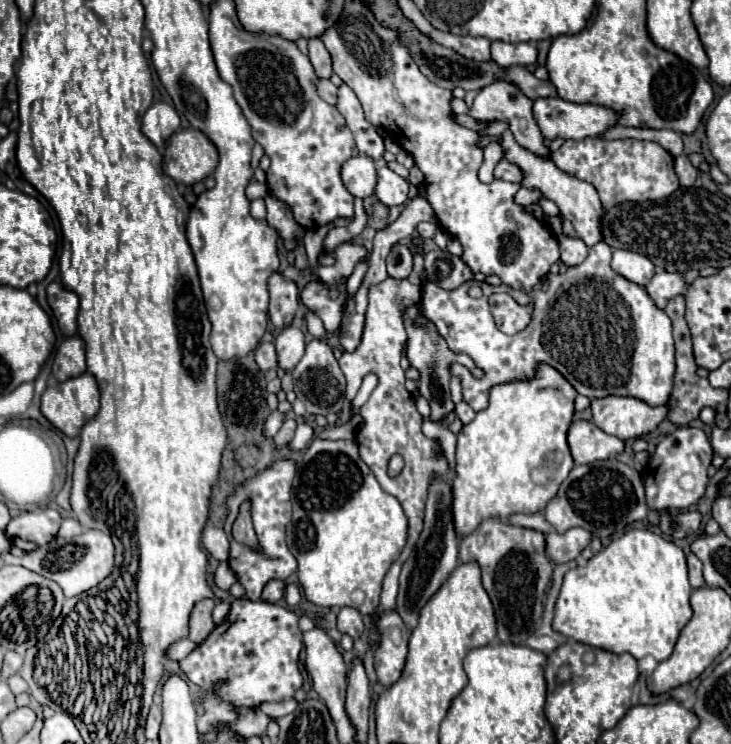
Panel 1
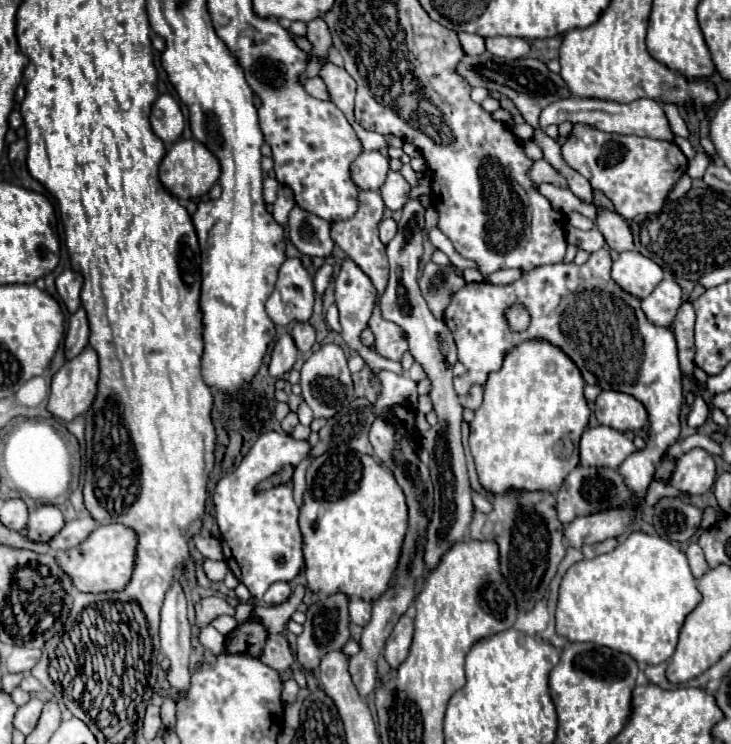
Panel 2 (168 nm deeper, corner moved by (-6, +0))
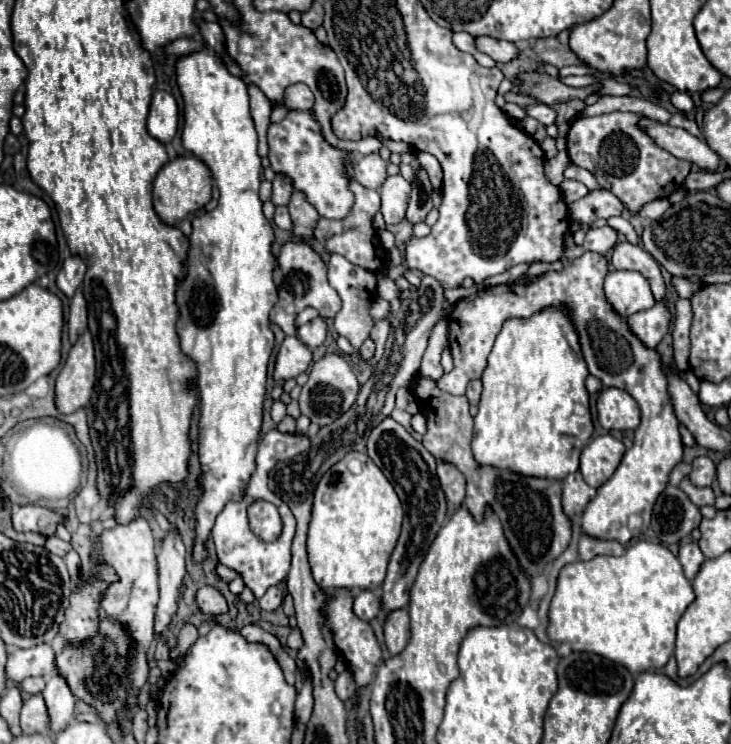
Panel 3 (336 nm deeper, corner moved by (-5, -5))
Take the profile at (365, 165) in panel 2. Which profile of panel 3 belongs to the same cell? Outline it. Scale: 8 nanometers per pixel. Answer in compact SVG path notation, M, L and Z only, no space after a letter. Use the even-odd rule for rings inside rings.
M379 153L359 157L353 163L353 179L367 189L379 189L387 179L387 163L379 157Z

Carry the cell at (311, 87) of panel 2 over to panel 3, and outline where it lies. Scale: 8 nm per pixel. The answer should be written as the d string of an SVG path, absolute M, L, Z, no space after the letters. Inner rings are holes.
M295 83L291 87L287 87L283 101L289 105L289 109L311 109L315 105L315 97L311 93L311 89L303 83Z

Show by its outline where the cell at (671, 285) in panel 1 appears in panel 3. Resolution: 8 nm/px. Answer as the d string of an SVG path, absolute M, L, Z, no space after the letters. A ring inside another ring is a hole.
M663 297L661 301L655 301L655 305L647 311L633 313L627 317L627 323L631 325L631 331L647 345L647 347L657 347L657 343L667 335L671 327L671 309L669 309L669 299Z

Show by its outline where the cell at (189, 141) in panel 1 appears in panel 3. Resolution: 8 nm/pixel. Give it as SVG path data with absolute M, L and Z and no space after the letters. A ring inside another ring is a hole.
M193 155L177 157L167 165L163 165L155 177L155 183L153 183L155 211L163 219L163 223L175 225L177 221L185 219L191 211L199 211L201 207L205 207L205 203L211 201L211 187L213 187L213 175L201 159Z

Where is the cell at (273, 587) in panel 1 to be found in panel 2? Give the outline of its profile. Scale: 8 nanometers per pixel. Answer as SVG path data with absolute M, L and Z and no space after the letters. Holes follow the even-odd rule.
M274 582L274 584L266 590L266 594L264 594L262 600L264 600L266 604L276 606L276 604L286 602L288 596L290 596L290 584L288 584L288 582Z

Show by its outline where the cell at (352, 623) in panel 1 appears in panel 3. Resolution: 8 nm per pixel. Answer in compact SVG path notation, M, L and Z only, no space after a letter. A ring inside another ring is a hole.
M361 591L353 601L353 613L363 621L371 621L381 613L379 597L373 591Z

